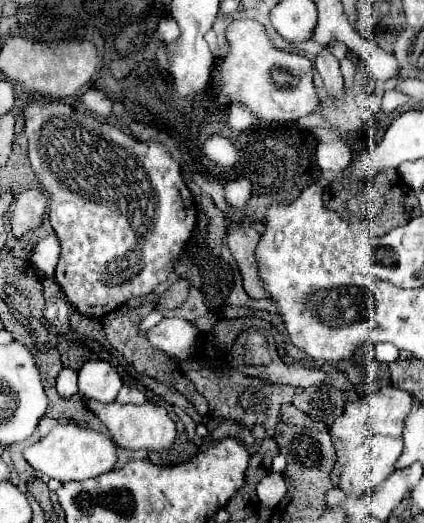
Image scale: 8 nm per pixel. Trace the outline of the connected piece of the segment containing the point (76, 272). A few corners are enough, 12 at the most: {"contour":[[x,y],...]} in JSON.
{"contour":[[29,99],[81,315],[153,293],[197,219],[157,141]]}

